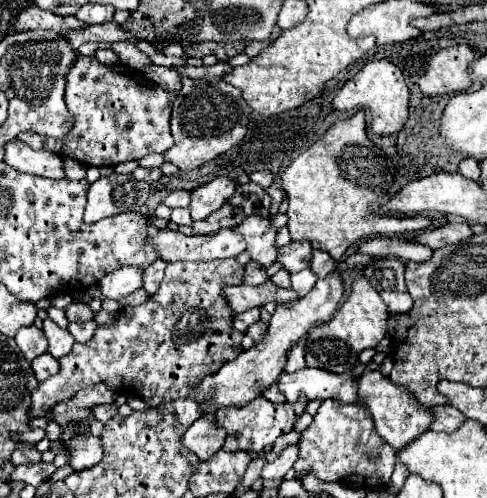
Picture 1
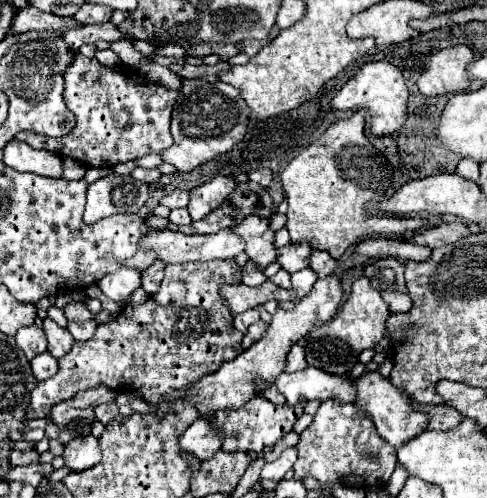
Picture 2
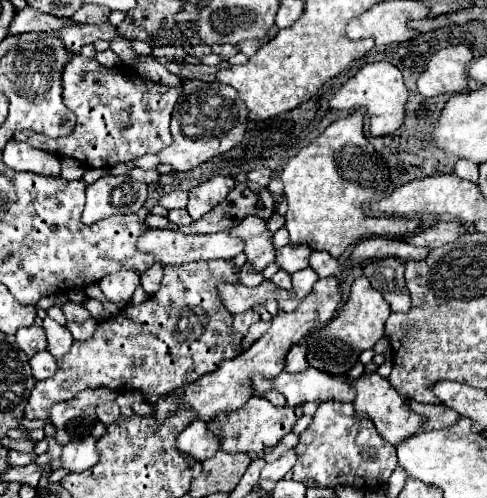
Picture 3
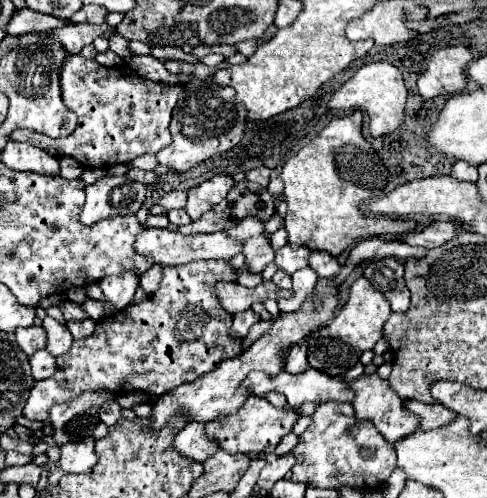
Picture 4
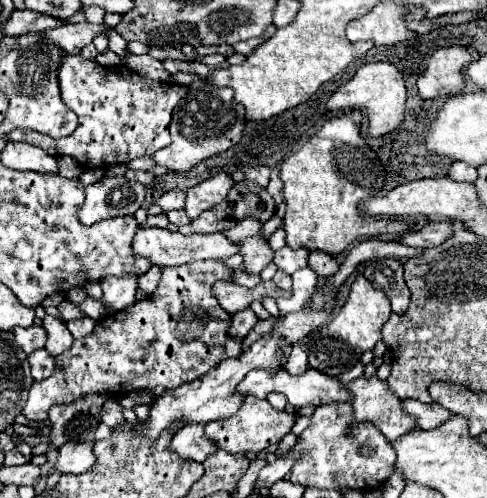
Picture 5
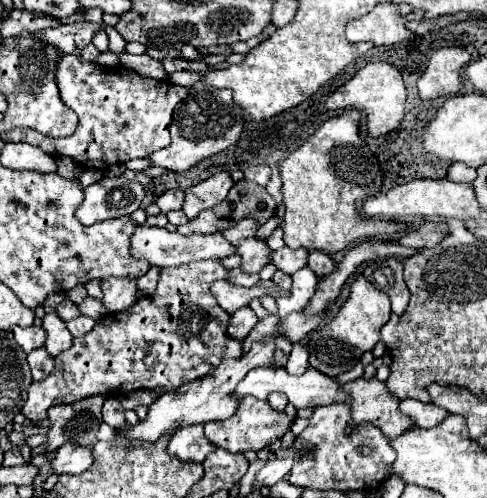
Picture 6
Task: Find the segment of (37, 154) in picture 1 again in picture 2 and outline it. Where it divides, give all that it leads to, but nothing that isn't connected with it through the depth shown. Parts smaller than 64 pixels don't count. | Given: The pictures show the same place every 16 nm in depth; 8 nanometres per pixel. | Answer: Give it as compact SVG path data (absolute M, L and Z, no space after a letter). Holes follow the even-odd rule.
M10 140L4 148L4 164L18 172L30 174L44 174L50 178L62 176L62 160L52 152L36 150L24 142Z

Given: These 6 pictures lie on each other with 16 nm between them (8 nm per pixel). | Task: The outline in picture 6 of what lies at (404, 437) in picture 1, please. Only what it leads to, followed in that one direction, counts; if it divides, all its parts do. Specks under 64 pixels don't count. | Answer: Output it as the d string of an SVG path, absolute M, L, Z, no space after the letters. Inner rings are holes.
M376 376L372 380L360 378L348 382L342 386L342 392L348 394L348 406L352 410L350 428L370 422L378 426L384 436L396 438L414 424L408 416L400 414L398 398L392 396Z

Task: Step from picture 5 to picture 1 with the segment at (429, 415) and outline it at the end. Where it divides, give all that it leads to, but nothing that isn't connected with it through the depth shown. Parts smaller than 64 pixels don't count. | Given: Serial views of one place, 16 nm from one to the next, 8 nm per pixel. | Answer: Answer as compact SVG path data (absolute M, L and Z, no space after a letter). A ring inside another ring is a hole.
M428 406L428 410L434 416L430 428L438 430L438 432L440 430L442 432L452 432L466 420L464 414L458 412L456 408L452 408L452 406Z

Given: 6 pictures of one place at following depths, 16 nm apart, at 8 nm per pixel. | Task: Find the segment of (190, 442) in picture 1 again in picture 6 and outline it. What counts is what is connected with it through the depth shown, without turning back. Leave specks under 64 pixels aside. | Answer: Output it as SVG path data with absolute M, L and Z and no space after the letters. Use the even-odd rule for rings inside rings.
M194 424L188 428L180 428L180 432L174 432L176 436L170 438L168 454L176 456L182 462L202 462L208 452L214 450L214 446L206 440L202 424Z

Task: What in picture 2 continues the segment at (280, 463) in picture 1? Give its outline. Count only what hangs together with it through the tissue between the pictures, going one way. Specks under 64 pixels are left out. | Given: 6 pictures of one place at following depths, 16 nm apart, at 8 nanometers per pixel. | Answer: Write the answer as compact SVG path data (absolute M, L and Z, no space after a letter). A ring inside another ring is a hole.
M288 448L276 462L270 462L270 464L266 464L262 468L262 476L260 478L278 482L278 480L282 480L286 476L288 470L292 470L294 462L296 462L296 448Z

